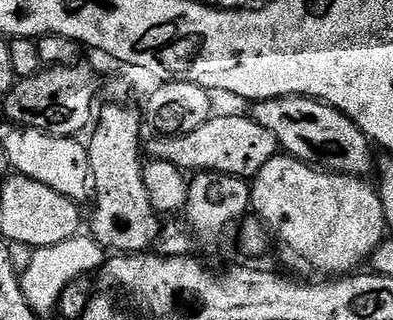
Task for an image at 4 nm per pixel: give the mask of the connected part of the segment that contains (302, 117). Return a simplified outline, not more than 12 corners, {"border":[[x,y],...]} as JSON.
{"border":[[308,96],[259,100],[251,120],[311,168],[369,177],[371,141]]}

